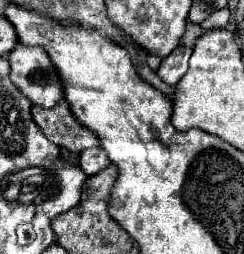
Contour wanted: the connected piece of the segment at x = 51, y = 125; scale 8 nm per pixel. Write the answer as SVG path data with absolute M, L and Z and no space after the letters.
M64 100L50 110L34 106L32 116L48 140L68 148L70 152L82 152L100 144L98 134L92 134L88 128L78 124L76 116L70 112L70 106L66 106Z

